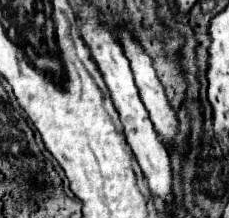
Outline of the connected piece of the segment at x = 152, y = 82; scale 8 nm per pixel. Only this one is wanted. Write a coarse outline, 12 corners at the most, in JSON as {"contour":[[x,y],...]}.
{"contour":[[122,31],[142,103],[162,139],[172,139],[176,113],[164,95],[150,57]]}

